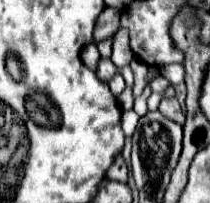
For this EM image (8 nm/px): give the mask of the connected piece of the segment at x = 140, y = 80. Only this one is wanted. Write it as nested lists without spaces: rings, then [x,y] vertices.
[[[134,57],[132,63],[130,63],[130,67],[132,67],[132,71],[134,71],[134,85],[132,85],[132,93],[134,93],[134,97],[136,97],[136,95],[140,95],[140,93],[144,91],[144,87],[146,87],[146,73],[148,73],[148,65],[142,63],[142,59]]]

